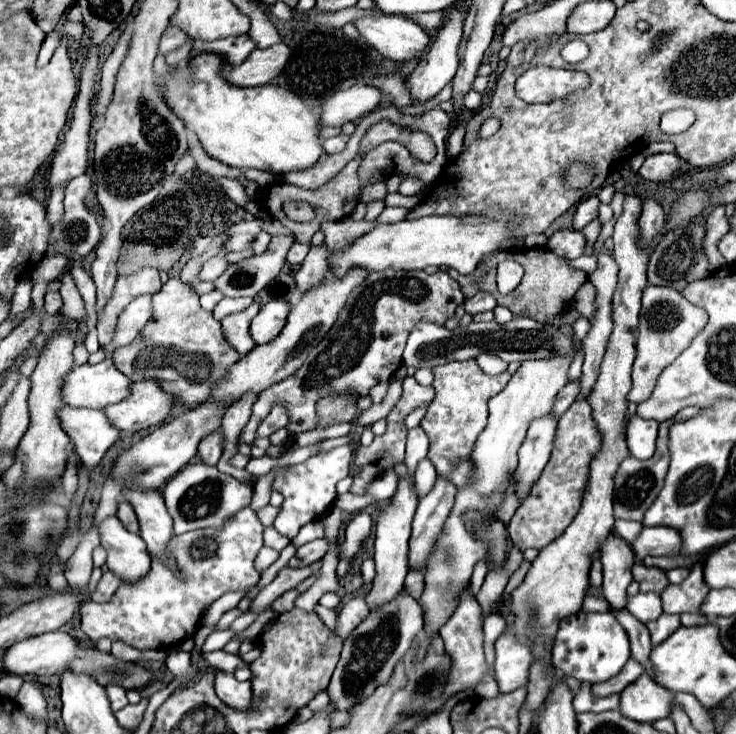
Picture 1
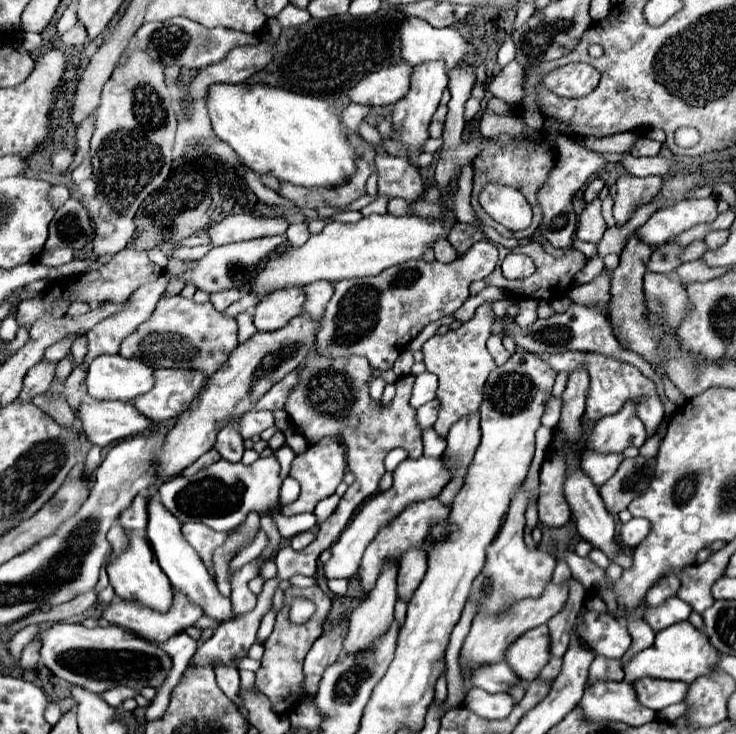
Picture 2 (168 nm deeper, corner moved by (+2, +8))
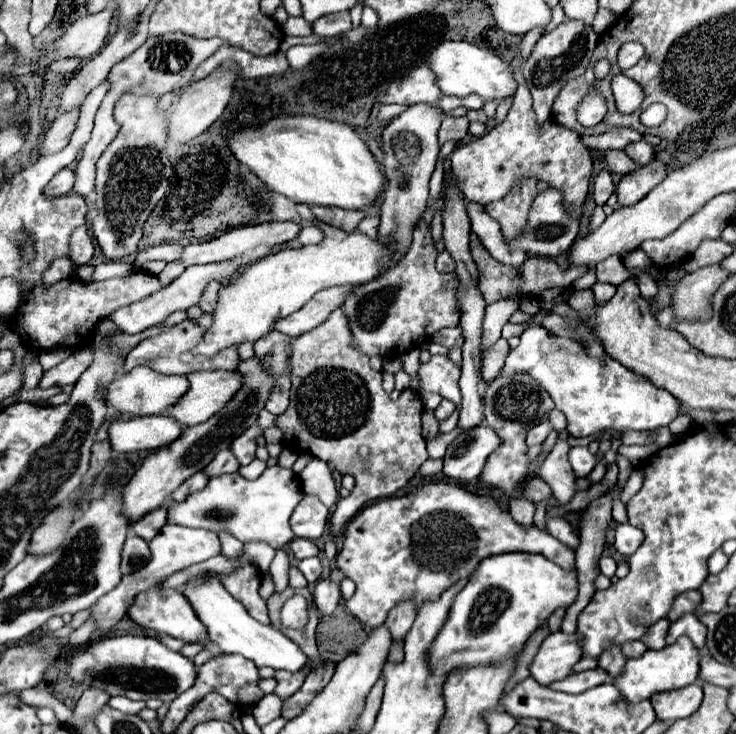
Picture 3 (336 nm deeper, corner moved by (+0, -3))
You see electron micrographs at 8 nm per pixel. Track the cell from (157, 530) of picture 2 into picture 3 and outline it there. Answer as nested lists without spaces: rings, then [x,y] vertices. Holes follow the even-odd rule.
[[[195,576],[185,584],[183,590],[185,598],[191,602],[195,614],[201,618],[201,622],[207,626],[211,642],[215,642],[225,654],[237,652],[249,660],[253,660],[259,668],[269,666],[275,670],[287,670],[287,672],[299,672],[303,668],[309,668],[309,672],[317,672],[325,668],[325,660],[309,660],[309,656],[303,654],[303,650],[289,640],[281,630],[273,628],[271,624],[261,624],[249,616],[249,612],[243,608],[241,602],[237,602],[217,578],[209,576]]]

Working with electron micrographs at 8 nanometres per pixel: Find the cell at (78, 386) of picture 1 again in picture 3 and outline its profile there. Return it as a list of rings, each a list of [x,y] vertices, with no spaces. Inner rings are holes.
[[[137,366],[129,374],[119,374],[107,386],[107,404],[119,412],[127,412],[131,416],[155,416],[165,414],[181,396],[189,390],[189,380],[185,376],[165,376],[157,374],[147,366]]]

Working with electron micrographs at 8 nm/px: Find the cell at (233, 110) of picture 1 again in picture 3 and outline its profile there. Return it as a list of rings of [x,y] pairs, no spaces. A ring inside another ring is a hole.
[[[279,116],[261,126],[247,126],[231,134],[229,148],[269,190],[309,206],[337,206],[365,210],[385,188],[381,164],[361,136],[347,124],[315,116]]]

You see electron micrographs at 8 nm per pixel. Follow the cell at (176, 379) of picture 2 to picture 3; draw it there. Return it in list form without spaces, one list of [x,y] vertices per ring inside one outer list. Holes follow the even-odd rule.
[[[209,370],[209,372],[193,372],[189,378],[187,394],[167,412],[167,416],[195,426],[211,416],[215,416],[241,388],[243,376],[239,370]]]

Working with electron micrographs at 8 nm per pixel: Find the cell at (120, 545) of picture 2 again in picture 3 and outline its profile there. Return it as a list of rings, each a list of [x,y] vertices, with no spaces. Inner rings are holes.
[[[129,534],[125,544],[123,544],[121,556],[123,556],[123,560],[121,560],[121,572],[123,574],[131,574],[131,572],[143,568],[149,562],[147,540],[141,540],[139,536]]]

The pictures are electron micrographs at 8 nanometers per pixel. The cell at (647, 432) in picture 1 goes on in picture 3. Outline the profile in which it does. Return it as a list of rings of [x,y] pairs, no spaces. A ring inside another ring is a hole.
[[[543,326],[527,328],[521,344],[505,360],[501,376],[529,374],[549,392],[555,408],[567,418],[571,436],[593,436],[597,432],[655,430],[669,426],[681,414],[681,402],[667,390],[655,386],[649,378],[625,368],[611,356],[589,356],[583,346],[571,338],[549,334]],[[591,396],[591,402],[589,402]]]

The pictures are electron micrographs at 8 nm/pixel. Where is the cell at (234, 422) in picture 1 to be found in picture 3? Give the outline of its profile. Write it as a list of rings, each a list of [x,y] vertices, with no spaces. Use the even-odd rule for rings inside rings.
[[[219,450],[215,454],[215,458],[211,460],[211,464],[203,470],[209,478],[213,476],[221,476],[221,474],[229,474],[229,472],[237,472],[239,470],[239,462],[233,456],[231,450]]]

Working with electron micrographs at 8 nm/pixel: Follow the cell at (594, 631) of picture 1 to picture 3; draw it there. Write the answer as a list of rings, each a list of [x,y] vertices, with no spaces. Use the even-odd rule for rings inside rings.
[[[629,642],[629,644],[623,644],[623,654],[627,656],[627,658],[637,658],[637,656],[641,656],[643,652],[645,652],[647,648],[645,648],[645,644],[643,642]]]

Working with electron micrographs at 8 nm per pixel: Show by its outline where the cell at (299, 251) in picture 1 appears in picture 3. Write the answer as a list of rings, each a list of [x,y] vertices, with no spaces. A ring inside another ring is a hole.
[[[305,226],[305,228],[301,230],[301,234],[299,234],[297,240],[299,240],[303,246],[307,246],[307,244],[319,244],[323,238],[325,238],[325,234],[323,234],[323,230],[321,230],[319,226]]]

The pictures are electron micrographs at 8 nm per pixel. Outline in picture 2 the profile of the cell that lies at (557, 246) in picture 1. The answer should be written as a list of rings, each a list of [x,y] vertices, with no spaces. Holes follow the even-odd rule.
[[[557,137],[557,151],[559,151],[559,159],[555,169],[551,171],[545,187],[539,191],[539,205],[543,211],[543,221],[541,221],[541,233],[543,237],[557,249],[565,249],[573,243],[575,237],[575,229],[577,229],[577,217],[571,205],[571,199],[575,195],[575,191],[579,191],[579,187],[593,177],[597,171],[601,171],[605,167],[605,157],[597,151],[589,151],[587,147],[575,143],[571,137]]]

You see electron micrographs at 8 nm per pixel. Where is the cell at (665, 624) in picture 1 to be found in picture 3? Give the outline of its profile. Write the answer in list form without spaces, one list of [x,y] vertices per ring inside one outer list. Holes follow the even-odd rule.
[[[685,614],[681,616],[677,622],[671,624],[669,634],[667,634],[667,644],[675,644],[679,636],[687,636],[693,640],[693,644],[701,650],[705,646],[705,636],[707,636],[707,628],[705,624],[699,622],[699,618],[695,614]]]

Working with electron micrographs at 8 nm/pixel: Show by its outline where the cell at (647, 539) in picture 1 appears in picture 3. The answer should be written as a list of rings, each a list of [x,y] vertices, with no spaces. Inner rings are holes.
[[[619,524],[615,534],[615,548],[623,556],[631,556],[643,542],[643,532],[631,524]]]

